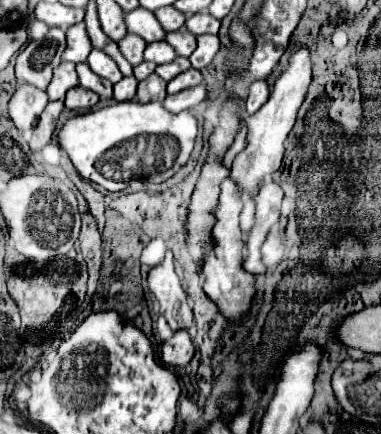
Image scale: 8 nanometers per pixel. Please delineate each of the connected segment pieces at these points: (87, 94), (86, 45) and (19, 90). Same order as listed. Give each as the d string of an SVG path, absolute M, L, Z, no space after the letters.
M76 86L76 88L70 88L68 94L66 94L66 108L70 110L88 110L92 108L94 104L98 104L98 96L92 92L92 90L86 90L82 86Z
M80 22L76 26L68 28L68 46L64 50L64 60L70 62L86 62L88 54L92 52L92 44L86 32L86 24Z
M18 84L8 102L8 114L18 130L32 130L46 104L48 94L44 90L30 84Z

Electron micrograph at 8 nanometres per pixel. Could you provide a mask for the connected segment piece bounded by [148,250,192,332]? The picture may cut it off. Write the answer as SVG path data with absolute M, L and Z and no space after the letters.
M170 250L166 252L164 262L150 270L148 288L160 304L160 314L168 320L168 324L174 332L190 326L192 310L186 302L186 292L180 286L180 280L174 272L174 258L172 258Z

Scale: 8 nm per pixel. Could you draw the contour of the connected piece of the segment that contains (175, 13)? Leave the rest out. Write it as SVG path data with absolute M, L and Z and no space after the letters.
M164 6L164 8L156 10L154 14L156 14L158 22L162 24L162 28L164 28L166 32L180 30L180 28L184 26L184 22L186 22L186 16L184 16L180 10L176 10L174 6Z

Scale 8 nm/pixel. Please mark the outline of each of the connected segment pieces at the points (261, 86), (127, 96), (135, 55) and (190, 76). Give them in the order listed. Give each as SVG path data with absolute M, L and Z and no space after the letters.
M254 80L250 84L250 92L248 92L248 98L246 98L246 112L254 114L256 110L260 110L268 102L268 96L270 96L268 84L264 80Z
M134 76L122 78L120 82L114 84L114 100L116 100L116 102L134 100L134 96L136 96L136 86L138 86L138 80L136 80Z
M126 34L126 36L118 42L118 46L120 46L120 52L124 54L124 58L126 58L132 66L138 66L138 64L144 60L142 54L144 54L146 42L144 42L140 36L136 36L136 34Z
M190 68L190 70L186 70L186 72L182 72L182 74L178 74L176 78L172 78L170 82L168 82L168 94L176 94L176 92L180 92L180 90L184 90L184 88L194 88L194 86L198 86L202 82L202 74L196 70L196 68Z

